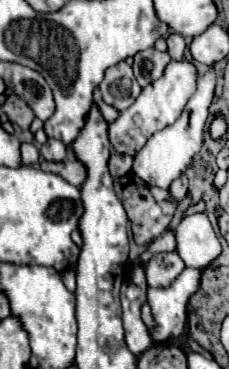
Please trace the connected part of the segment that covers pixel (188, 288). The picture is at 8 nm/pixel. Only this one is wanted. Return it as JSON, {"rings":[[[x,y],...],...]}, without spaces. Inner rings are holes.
{"rings":[[[186,268],[170,288],[148,288],[148,304],[154,316],[150,336],[154,342],[166,342],[182,334],[188,314],[184,308],[200,286],[200,270]]]}

